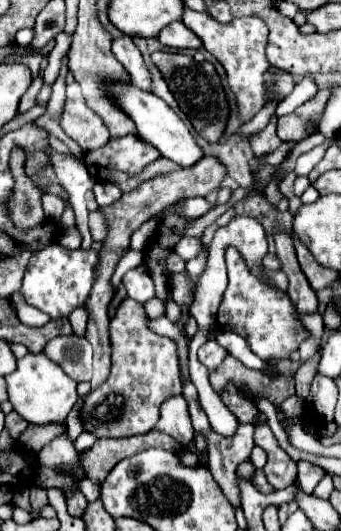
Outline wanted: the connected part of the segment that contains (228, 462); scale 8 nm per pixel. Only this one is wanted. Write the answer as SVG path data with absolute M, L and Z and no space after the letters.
M183 380L183 396L185 396L187 404L189 404L189 414L191 414L191 420L193 420L193 430L195 430L197 434L201 434L201 436L205 438L205 442L207 442L209 470L211 470L215 482L221 486L225 498L227 498L235 508L241 506L241 504L239 504L239 488L235 488L235 470L237 470L237 466L241 464L241 460L247 460L247 458L251 456L251 450L253 450L253 446L255 446L255 442L253 442L253 430L255 430L255 426L253 426L253 424L241 424L239 430L235 432L235 436L225 438L225 436L217 434L217 432L211 428L209 418L207 418L207 414L203 412L201 404L199 404L197 388L195 388L195 384L193 384L191 380Z

